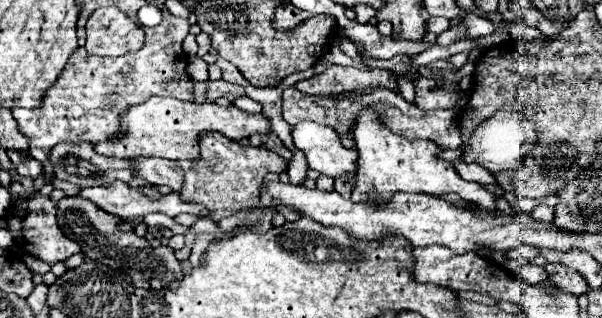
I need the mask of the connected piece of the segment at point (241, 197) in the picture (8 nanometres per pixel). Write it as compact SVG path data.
M208 133L200 137L202 155L198 161L178 161L184 169L182 199L202 203L212 213L214 221L234 215L242 209L252 209L260 201L262 179L266 173L282 173L288 169L288 161L280 155L252 145L240 145L226 139L220 133Z

